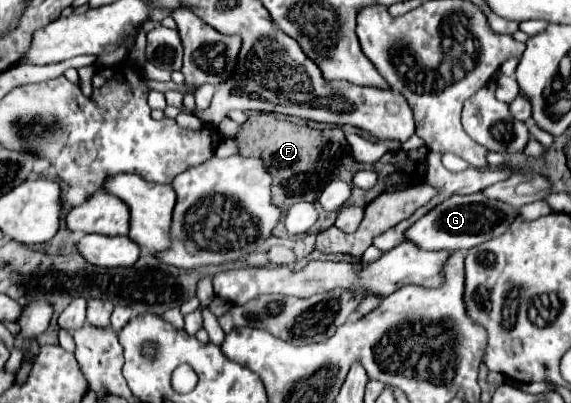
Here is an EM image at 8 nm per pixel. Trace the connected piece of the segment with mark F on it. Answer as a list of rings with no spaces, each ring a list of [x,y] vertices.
[[[253,113],[239,127],[235,141],[241,155],[257,157],[263,161],[265,171],[273,177],[273,203],[281,209],[287,209],[297,201],[315,203],[327,181],[331,181],[333,177],[349,179],[357,171],[357,161],[351,157],[349,143],[345,141],[341,127],[319,131],[279,121],[271,113]]]

